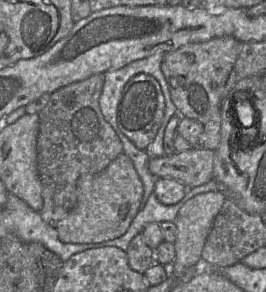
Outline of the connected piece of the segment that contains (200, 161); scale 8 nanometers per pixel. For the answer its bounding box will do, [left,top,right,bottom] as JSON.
[149,147,214,188]

